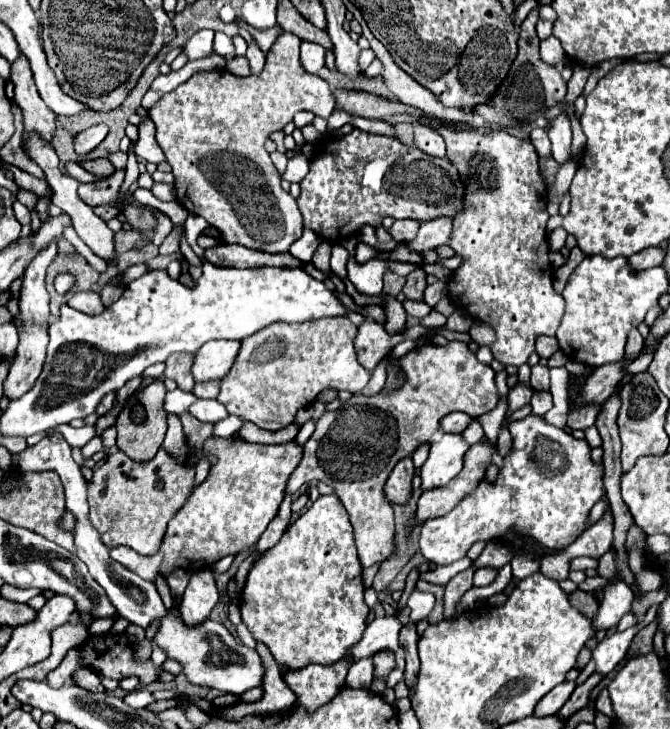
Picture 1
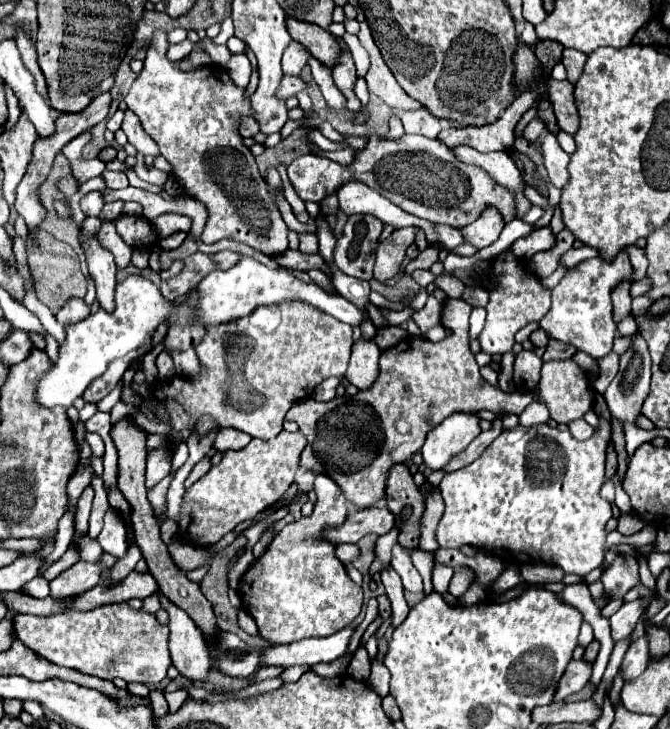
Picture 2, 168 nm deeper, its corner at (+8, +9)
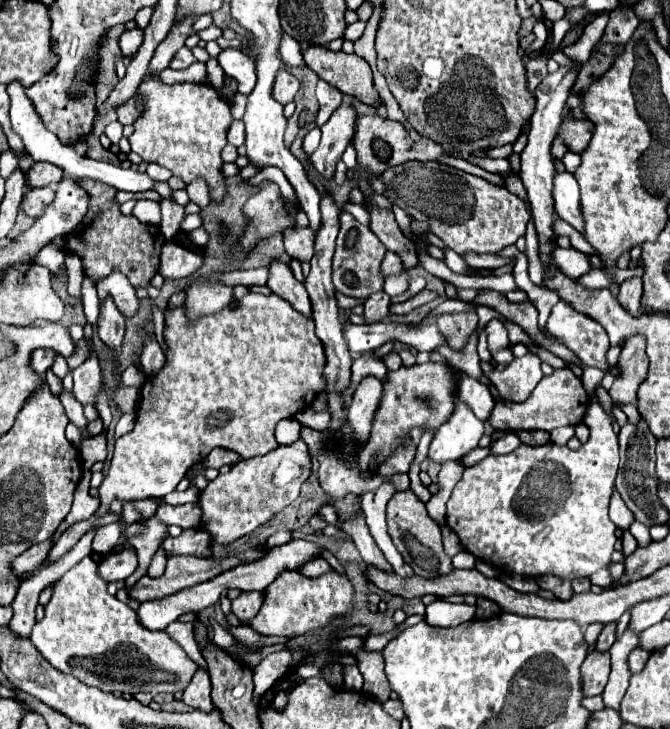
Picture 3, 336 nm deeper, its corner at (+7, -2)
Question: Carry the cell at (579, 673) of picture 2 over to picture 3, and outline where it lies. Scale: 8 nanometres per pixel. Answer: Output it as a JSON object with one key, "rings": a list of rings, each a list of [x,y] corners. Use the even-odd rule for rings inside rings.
{"rings":[[[592,650],[582,664],[582,684],[586,696],[598,696],[604,692],[610,674],[610,654]]]}

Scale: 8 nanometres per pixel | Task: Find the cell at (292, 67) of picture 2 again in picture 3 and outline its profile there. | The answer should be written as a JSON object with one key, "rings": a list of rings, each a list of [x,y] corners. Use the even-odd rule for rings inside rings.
{"rings":[[[280,70],[274,80],[274,86],[272,86],[272,96],[276,102],[288,104],[294,100],[294,94],[298,92],[298,88],[300,88],[300,82],[286,70]]]}

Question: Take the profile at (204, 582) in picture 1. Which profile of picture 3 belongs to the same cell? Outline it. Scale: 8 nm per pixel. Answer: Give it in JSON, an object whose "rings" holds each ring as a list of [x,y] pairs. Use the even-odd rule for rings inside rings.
{"rings":[[[198,668],[198,672],[194,674],[194,680],[188,684],[186,692],[184,692],[184,702],[194,708],[194,710],[200,710],[200,712],[212,712],[214,710],[214,704],[210,700],[210,678],[208,674]]]}

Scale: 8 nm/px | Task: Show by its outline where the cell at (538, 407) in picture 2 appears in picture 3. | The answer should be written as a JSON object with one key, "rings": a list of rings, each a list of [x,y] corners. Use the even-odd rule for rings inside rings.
{"rings":[[[512,432],[496,438],[490,442],[490,454],[492,456],[502,456],[502,454],[510,454],[512,450],[516,450],[520,446],[520,438]]]}

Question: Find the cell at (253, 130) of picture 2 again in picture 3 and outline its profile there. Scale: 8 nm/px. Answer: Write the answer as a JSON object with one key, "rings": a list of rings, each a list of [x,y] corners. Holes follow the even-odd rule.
{"rings":[[[240,120],[232,122],[232,126],[228,130],[228,142],[234,144],[234,146],[242,146],[244,144],[244,124]]]}

